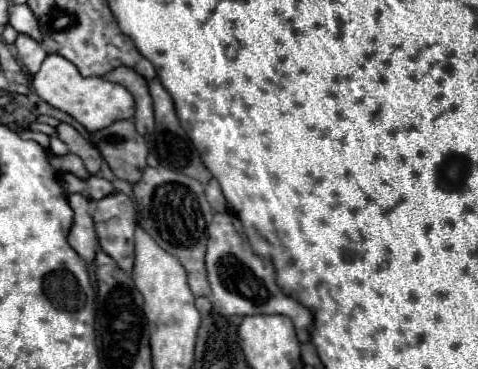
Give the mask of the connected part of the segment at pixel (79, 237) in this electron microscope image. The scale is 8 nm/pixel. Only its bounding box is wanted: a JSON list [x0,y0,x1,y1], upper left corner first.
[68,194,98,262]

